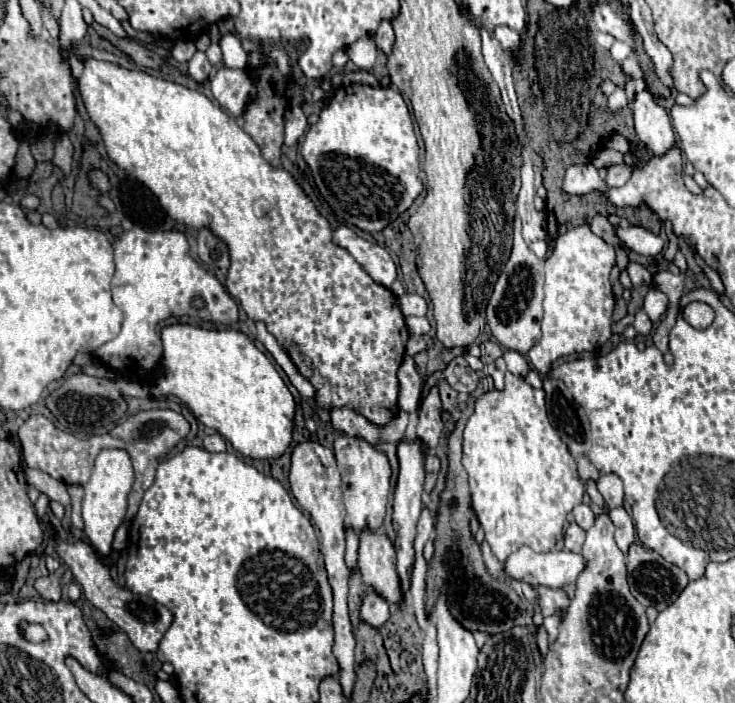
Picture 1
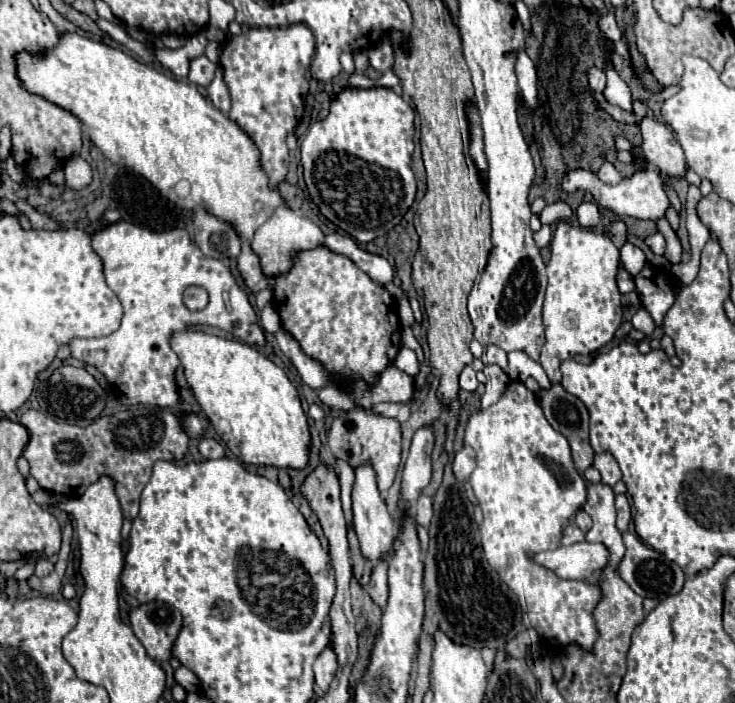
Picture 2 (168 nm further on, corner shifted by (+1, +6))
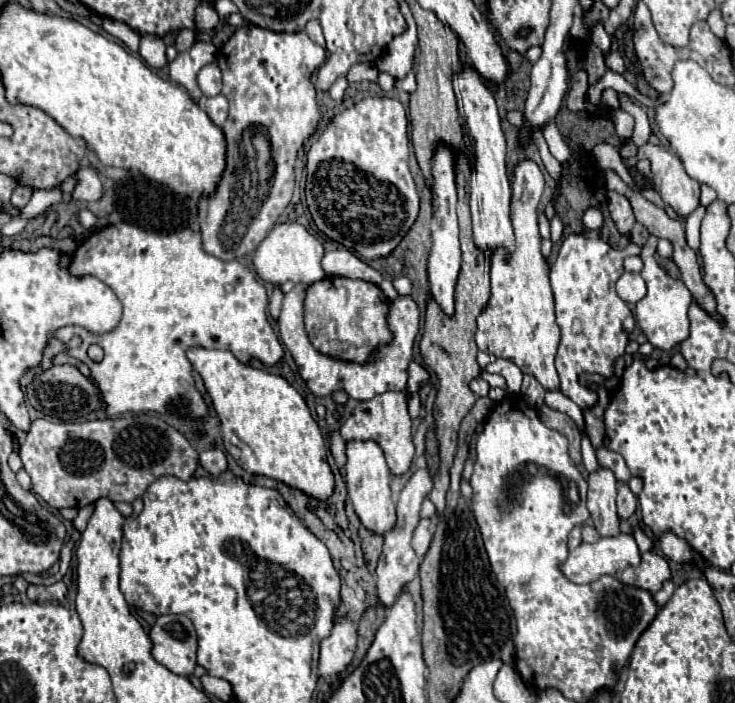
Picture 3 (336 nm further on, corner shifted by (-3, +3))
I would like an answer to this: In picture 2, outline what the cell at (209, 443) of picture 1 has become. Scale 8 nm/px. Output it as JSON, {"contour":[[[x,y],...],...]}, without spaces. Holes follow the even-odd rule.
{"contour":[[[203,437],[199,441],[199,451],[201,451],[201,455],[205,459],[217,459],[217,457],[223,457],[225,455],[225,447],[219,441],[207,439],[207,437]]]}

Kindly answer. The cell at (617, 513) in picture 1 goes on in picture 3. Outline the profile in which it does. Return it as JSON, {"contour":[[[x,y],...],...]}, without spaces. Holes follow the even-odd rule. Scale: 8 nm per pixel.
{"contour":[[[625,482],[619,484],[617,488],[617,514],[619,518],[627,520],[637,508],[637,496],[629,490],[629,486]]]}

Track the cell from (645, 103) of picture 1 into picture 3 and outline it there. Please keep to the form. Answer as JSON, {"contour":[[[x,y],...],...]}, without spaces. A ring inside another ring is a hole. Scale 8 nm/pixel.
{"contour":[[[641,146],[637,158],[649,158],[651,170],[657,180],[657,190],[667,206],[671,206],[679,218],[687,218],[699,208],[701,188],[695,180],[689,180],[681,160],[663,146]]]}

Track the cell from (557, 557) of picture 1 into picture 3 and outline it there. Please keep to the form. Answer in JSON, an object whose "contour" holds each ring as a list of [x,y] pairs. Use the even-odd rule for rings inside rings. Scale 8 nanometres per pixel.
{"contour":[[[631,534],[605,536],[593,544],[579,544],[563,564],[565,576],[575,584],[587,584],[603,574],[621,574],[627,566],[637,566],[641,552]]]}

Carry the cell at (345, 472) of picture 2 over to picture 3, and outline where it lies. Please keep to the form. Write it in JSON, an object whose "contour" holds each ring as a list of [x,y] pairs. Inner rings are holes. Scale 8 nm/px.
{"contour":[[[333,430],[329,434],[329,438],[331,438],[331,454],[333,454],[335,462],[337,464],[345,464],[345,440],[341,438],[339,430]]]}

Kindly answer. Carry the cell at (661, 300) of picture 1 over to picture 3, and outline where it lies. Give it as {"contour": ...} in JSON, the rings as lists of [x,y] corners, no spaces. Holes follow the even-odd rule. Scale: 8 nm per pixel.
{"contour":[[[649,238],[647,244],[643,246],[641,260],[643,260],[643,270],[641,278],[647,284],[647,296],[637,302],[635,306],[635,320],[637,326],[645,332],[647,340],[659,348],[659,350],[671,350],[679,346],[687,336],[689,336],[689,306],[693,302],[693,296],[689,296],[689,290],[685,288],[683,280],[671,278],[657,262],[655,262],[655,250],[657,250],[657,238]]]}

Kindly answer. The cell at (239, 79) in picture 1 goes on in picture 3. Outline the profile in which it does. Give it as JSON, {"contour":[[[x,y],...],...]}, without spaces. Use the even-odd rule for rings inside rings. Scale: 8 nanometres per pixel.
{"contour":[[[221,94],[207,98],[207,102],[205,102],[205,112],[215,126],[223,126],[225,118],[227,118],[227,108],[229,108],[229,104],[227,104],[225,96],[221,96]]]}

